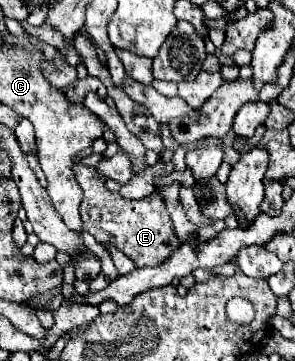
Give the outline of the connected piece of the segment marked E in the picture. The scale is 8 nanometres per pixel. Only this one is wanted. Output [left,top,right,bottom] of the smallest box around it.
[73,163,181,267]

